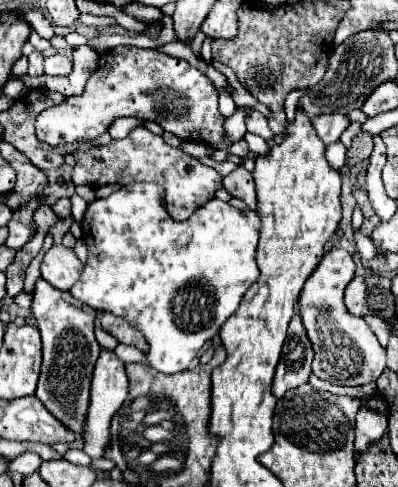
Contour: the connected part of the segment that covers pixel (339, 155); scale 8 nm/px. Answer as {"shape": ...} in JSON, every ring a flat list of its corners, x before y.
{"shape":[[335,142,335,144,329,144,327,150,325,150,325,158,329,162,329,166,337,172,343,170,345,166,345,154,347,154,347,148,341,144,341,142]]}

